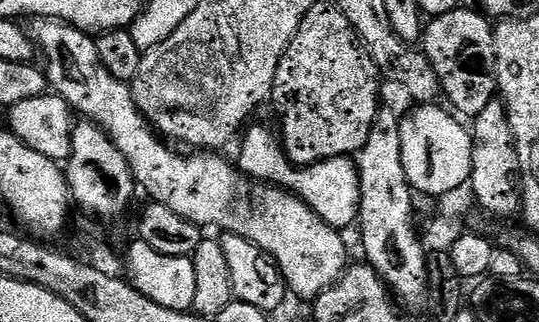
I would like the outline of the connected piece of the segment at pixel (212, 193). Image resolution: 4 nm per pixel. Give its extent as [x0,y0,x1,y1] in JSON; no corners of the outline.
[28,19,348,303]

